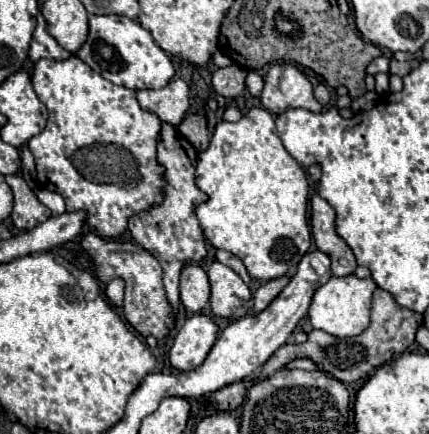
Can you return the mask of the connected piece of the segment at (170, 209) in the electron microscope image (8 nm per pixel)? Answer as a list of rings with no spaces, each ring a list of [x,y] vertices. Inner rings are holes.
[[[163,125],[161,129],[163,141],[157,145],[157,157],[159,163],[165,167],[165,201],[159,207],[153,207],[147,213],[141,213],[129,221],[129,233],[133,239],[143,245],[163,267],[163,287],[167,301],[171,305],[171,315],[177,317],[179,311],[179,275],[185,265],[199,263],[205,255],[205,237],[199,227],[199,221],[195,217],[197,205],[207,201],[207,195],[195,185],[195,165],[197,165],[197,151],[193,145],[173,127],[173,125]],[[179,231],[179,237],[175,235]]]

